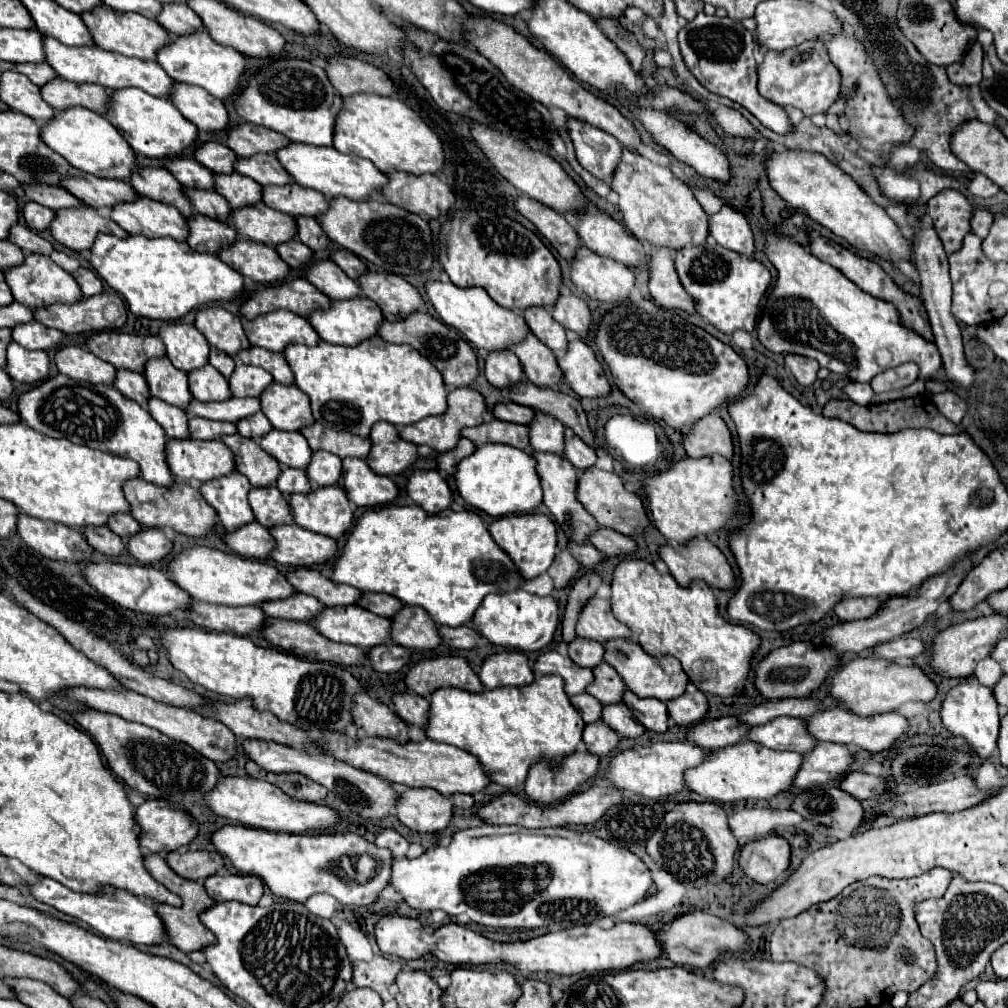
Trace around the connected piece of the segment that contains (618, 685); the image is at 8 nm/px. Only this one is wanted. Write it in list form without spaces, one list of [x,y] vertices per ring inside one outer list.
[[[606,662],[602,664],[596,664],[592,668],[594,672],[594,684],[590,684],[588,694],[596,696],[602,704],[614,704],[614,702],[622,702],[622,694],[626,690],[622,678],[618,676],[618,672],[608,666]]]

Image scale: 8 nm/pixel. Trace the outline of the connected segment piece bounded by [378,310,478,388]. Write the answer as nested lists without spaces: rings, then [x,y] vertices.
[[[424,310],[412,312],[410,316],[404,316],[402,320],[396,322],[384,322],[382,332],[378,332],[378,336],[390,344],[408,344],[414,350],[418,350],[438,368],[438,372],[444,376],[444,382],[452,384],[454,388],[470,386],[478,376],[478,362],[470,344],[464,338],[460,338],[454,328],[442,324]]]

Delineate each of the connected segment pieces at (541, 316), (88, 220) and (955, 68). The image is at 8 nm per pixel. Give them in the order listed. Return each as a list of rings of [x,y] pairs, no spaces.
[[[528,308],[526,312],[522,312],[522,316],[528,328],[558,356],[558,354],[564,354],[568,346],[566,330],[546,310],[548,308]]]
[[[62,208],[56,212],[50,222],[50,234],[54,240],[72,248],[76,252],[88,250],[94,244],[98,232],[108,232],[118,238],[126,238],[128,234],[110,218],[102,216],[96,208]]]
[[[976,42],[968,54],[962,58],[958,64],[950,64],[946,68],[950,82],[960,84],[960,86],[974,86],[982,80],[982,60],[984,60],[984,50]]]

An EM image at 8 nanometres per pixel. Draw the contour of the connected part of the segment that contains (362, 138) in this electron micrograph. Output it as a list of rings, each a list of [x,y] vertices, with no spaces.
[[[362,92],[358,96],[342,98],[342,112],[338,112],[332,146],[342,154],[356,154],[370,160],[382,172],[404,170],[410,174],[436,174],[444,164],[442,142],[438,136],[414,110],[402,100],[390,96]]]

